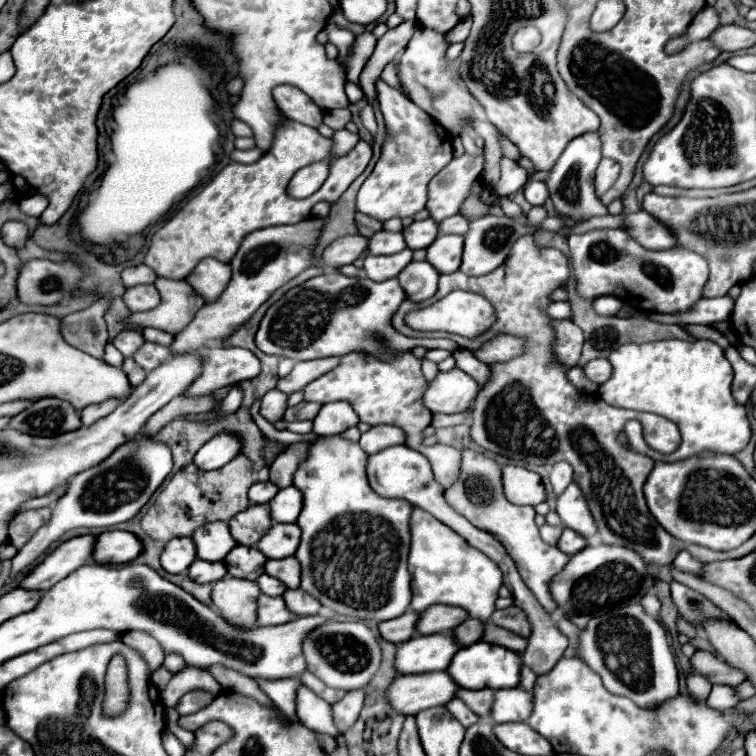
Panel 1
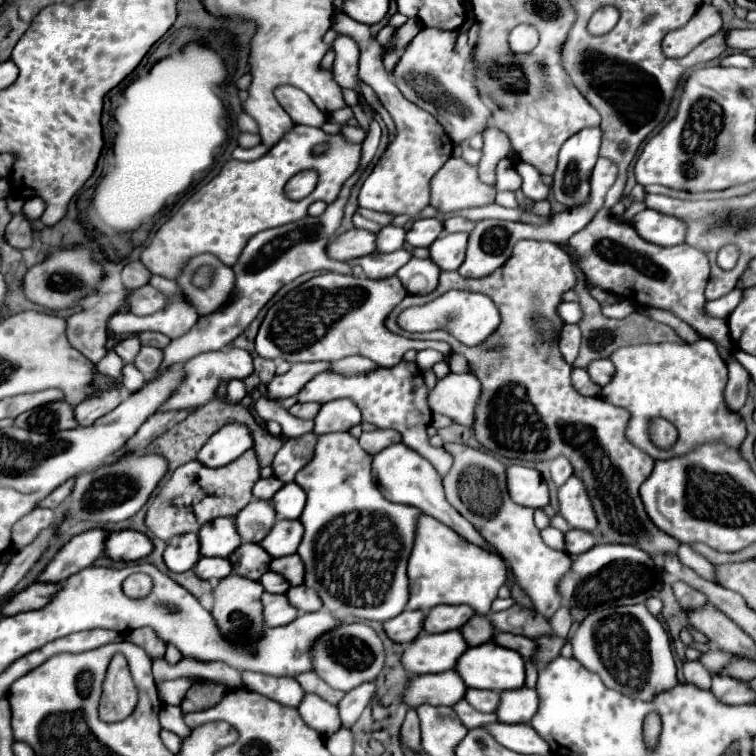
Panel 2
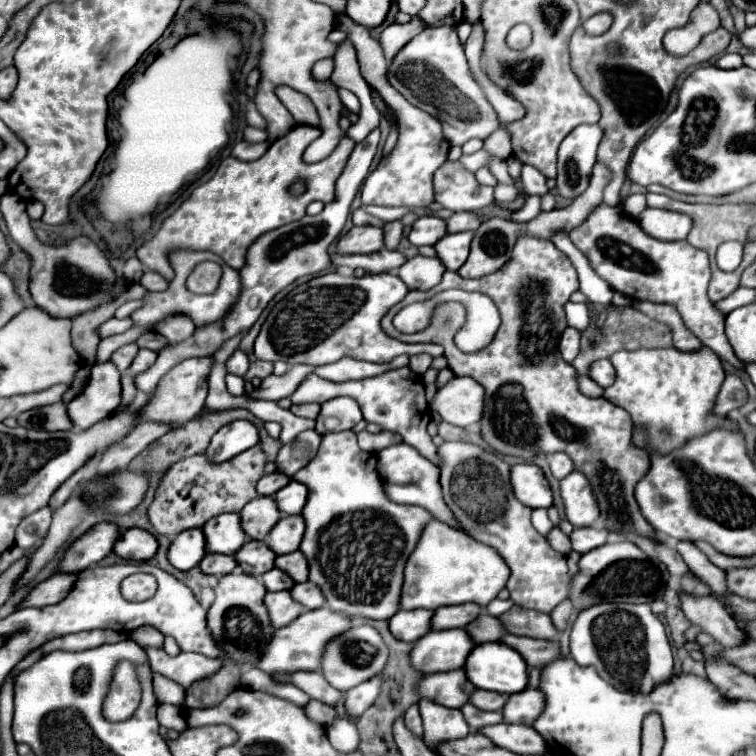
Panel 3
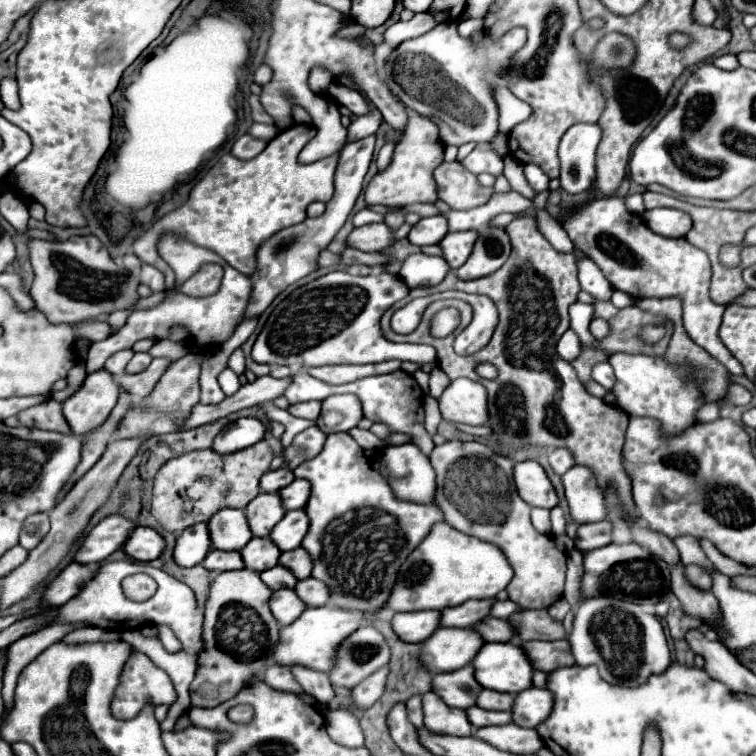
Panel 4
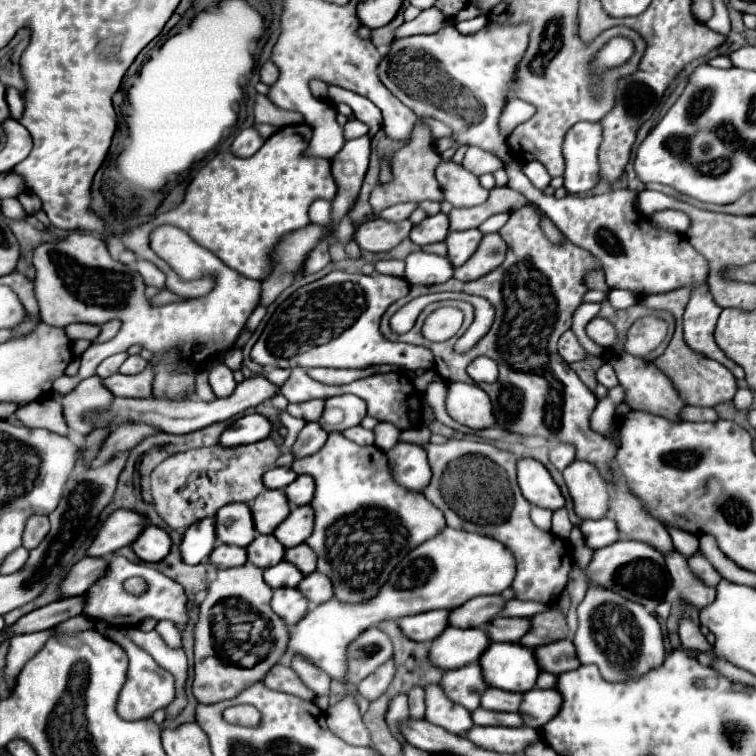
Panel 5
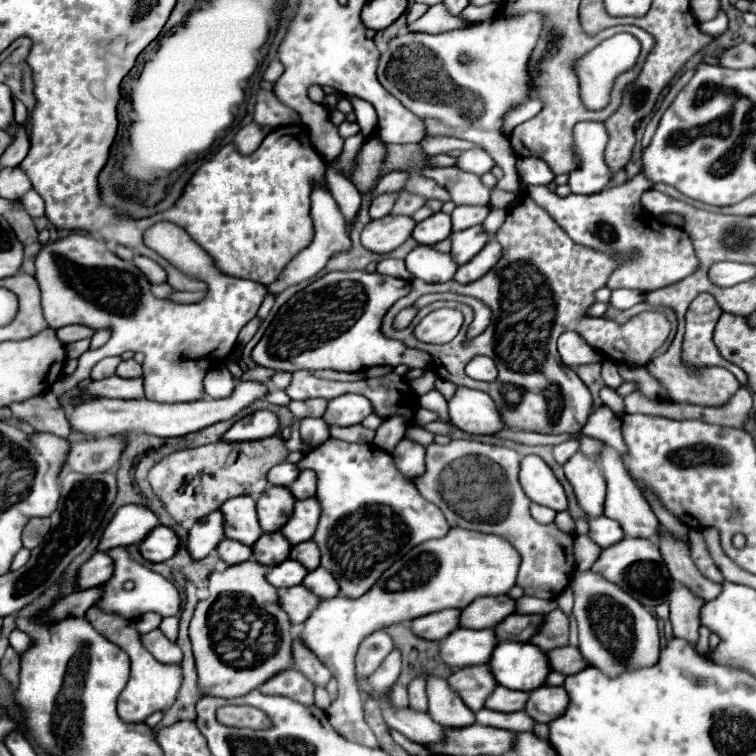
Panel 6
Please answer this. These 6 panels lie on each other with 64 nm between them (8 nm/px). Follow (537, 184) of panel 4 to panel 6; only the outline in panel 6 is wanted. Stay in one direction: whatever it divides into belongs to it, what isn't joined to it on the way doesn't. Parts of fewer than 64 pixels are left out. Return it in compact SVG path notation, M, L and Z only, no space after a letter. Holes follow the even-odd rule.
M518 158L516 170L526 184L548 186L554 180L554 174L550 172L550 168L544 164L544 160L538 160L538 158L526 158L526 160Z

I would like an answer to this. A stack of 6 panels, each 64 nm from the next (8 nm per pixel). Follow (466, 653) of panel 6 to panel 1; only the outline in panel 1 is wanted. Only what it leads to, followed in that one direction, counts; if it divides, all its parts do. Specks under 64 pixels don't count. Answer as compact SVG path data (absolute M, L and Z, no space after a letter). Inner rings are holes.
M452 634L414 636L398 646L394 668L398 674L422 674L434 670L446 670L450 658L460 646Z

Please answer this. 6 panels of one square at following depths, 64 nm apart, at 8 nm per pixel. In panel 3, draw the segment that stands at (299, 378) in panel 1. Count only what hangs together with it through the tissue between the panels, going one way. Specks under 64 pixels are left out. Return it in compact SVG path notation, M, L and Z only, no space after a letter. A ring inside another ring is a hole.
M298 364L298 366L290 366L290 370L282 376L268 376L262 380L262 386L256 388L250 396L252 398L262 398L262 400L282 400L282 398L288 398L296 392L296 388L300 386L300 382L312 374L316 370L316 366L304 366L304 364Z

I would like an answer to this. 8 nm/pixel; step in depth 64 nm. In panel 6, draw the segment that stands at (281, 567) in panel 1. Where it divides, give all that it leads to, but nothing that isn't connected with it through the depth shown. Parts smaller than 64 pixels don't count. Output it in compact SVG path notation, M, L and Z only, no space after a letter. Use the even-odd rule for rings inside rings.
M308 540L308 542L292 546L290 558L300 562L306 570L314 570L320 564L320 550L318 550L318 546L312 540Z

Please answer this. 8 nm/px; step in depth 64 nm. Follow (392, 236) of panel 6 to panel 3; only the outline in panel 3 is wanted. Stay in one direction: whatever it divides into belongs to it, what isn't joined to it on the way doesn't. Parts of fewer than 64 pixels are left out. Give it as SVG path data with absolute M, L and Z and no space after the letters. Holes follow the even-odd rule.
M364 226L364 228L352 228L344 236L340 236L336 244L336 254L372 254L384 248L384 236L382 228Z

